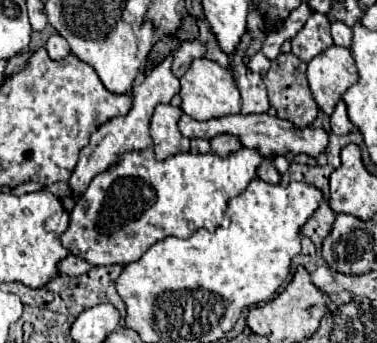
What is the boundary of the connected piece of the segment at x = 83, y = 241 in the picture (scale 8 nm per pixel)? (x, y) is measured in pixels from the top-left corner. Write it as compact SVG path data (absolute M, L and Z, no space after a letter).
M153 148L137 150L137 152L125 152L119 156L119 160L109 166L105 172L93 178L89 188L83 192L83 196L77 200L75 208L71 210L71 220L67 232L61 236L61 242L71 254L83 256L93 266L107 266L107 264L131 264L139 260L147 248L151 248L155 242L177 236L177 238L189 238L199 228L217 228L227 226L229 218L225 214L229 200L239 196L253 178L257 178L257 168L263 162L263 156L255 148L239 148L237 152L221 158L213 152L209 154L175 154L163 162L155 160Z

